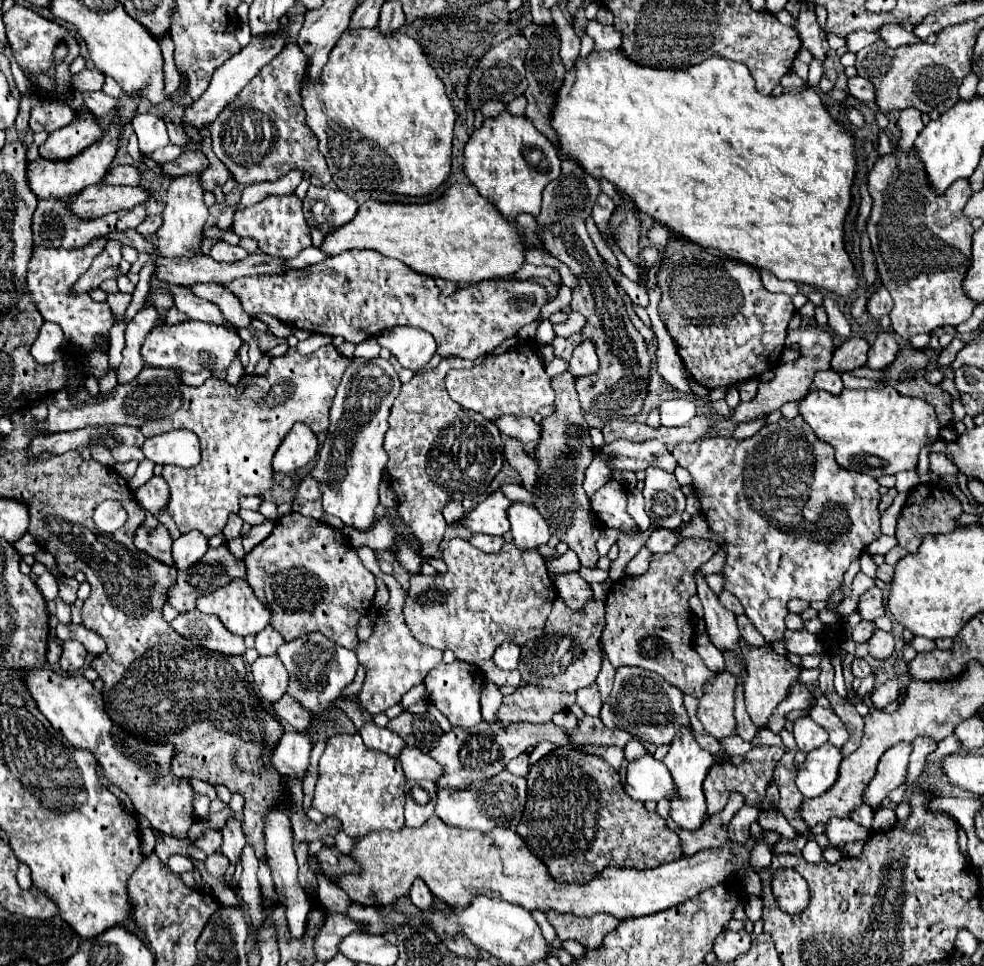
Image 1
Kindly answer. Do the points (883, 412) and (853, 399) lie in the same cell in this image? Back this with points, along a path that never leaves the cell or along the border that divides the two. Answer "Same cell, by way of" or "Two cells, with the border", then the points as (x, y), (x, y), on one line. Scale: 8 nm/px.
Same cell, by way of (867, 409)

